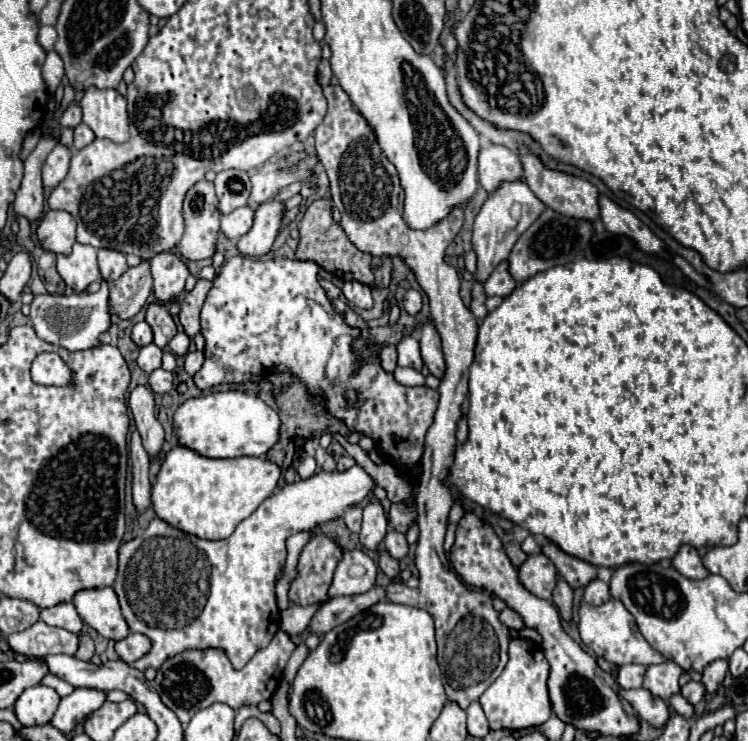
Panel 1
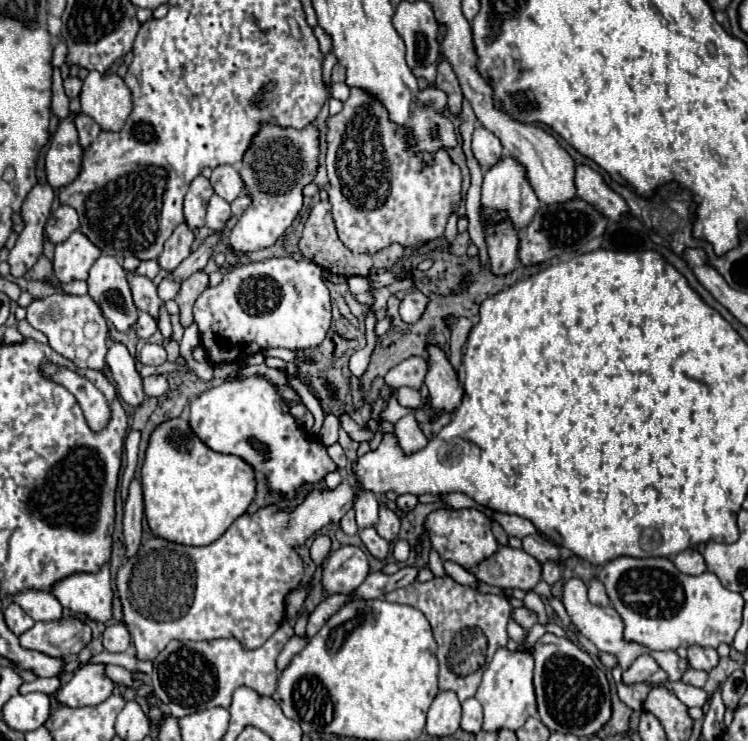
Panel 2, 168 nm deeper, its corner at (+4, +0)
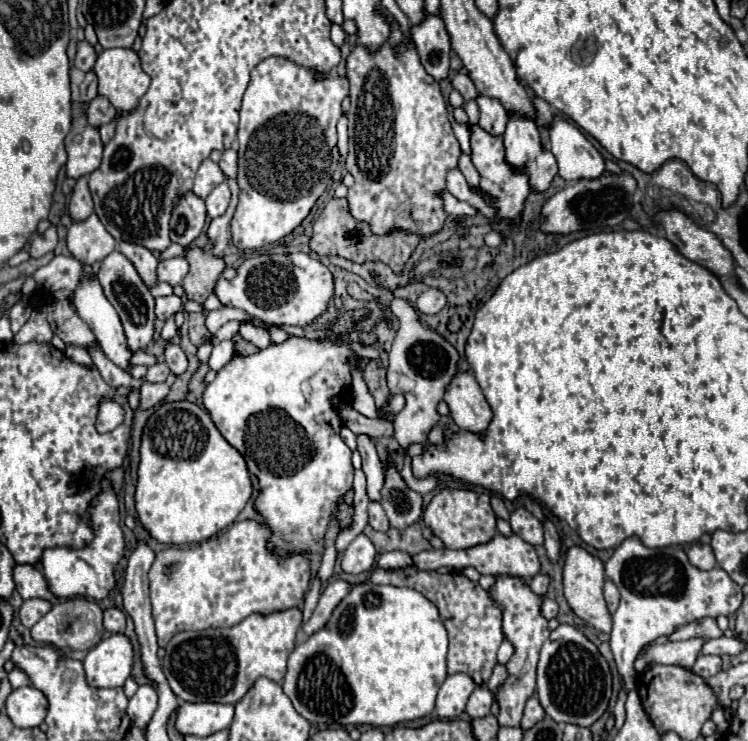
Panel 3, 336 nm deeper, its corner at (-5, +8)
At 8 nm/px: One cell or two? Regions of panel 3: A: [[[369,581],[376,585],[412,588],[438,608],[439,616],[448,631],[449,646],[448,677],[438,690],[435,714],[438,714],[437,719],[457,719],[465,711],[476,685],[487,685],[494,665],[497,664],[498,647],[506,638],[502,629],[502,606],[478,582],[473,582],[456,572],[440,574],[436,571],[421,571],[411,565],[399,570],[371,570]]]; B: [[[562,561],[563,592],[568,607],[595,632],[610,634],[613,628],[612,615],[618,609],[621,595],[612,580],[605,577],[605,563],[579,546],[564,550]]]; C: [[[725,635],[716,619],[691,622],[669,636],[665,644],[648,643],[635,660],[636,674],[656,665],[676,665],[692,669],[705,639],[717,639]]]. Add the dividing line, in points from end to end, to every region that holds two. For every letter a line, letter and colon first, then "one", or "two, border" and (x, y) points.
A: two, border (448, 675), (464, 672), (477, 684)
B: two, border (606, 578), (602, 586), (602, 595), (607, 609), (612, 613)
C: two, border (704, 639), (691, 638), (669, 641)

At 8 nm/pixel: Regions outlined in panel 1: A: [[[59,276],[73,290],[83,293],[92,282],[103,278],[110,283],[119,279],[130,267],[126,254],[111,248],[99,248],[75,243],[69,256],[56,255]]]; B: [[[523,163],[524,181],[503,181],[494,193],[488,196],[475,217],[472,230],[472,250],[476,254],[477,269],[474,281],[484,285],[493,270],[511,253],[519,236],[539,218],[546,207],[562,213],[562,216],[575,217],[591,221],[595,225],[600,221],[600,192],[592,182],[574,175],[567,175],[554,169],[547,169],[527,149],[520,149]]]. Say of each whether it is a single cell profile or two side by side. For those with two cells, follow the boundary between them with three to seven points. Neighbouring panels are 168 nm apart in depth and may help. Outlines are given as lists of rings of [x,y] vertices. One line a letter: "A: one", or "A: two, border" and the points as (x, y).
A: two, border (98, 249), (97, 264), (99, 274), (102, 277)
B: two, border (524, 180), (532, 193), (545, 207)

